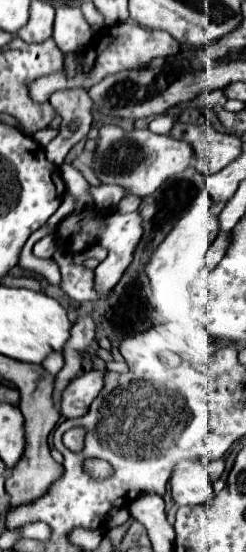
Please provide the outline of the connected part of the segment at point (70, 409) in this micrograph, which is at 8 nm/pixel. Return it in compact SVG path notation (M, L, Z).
M89 371L73 379L73 383L69 383L69 387L65 387L65 391L61 393L59 401L61 415L65 419L85 415L91 401L99 395L101 387L103 387L103 371Z

